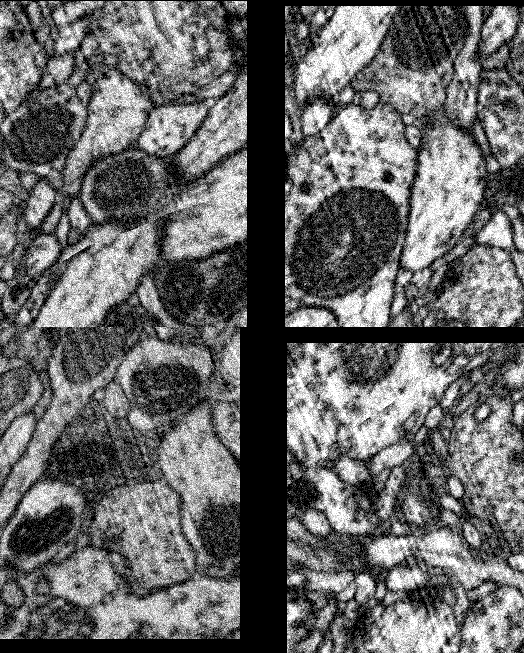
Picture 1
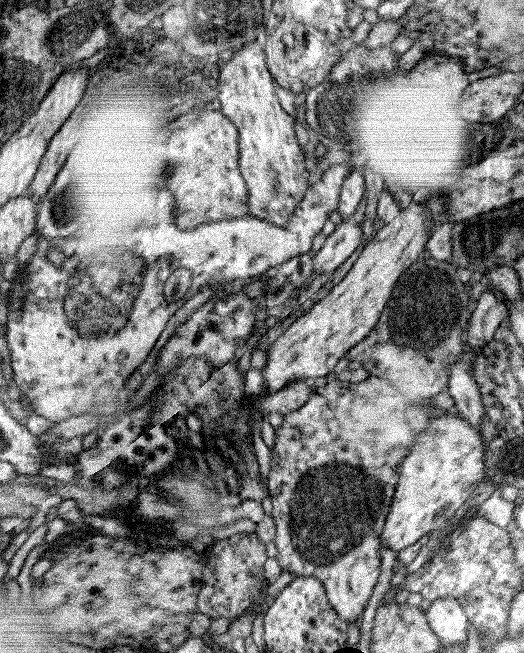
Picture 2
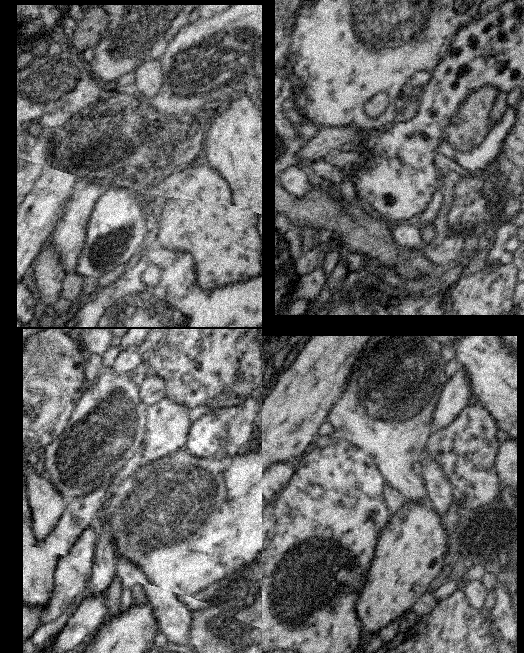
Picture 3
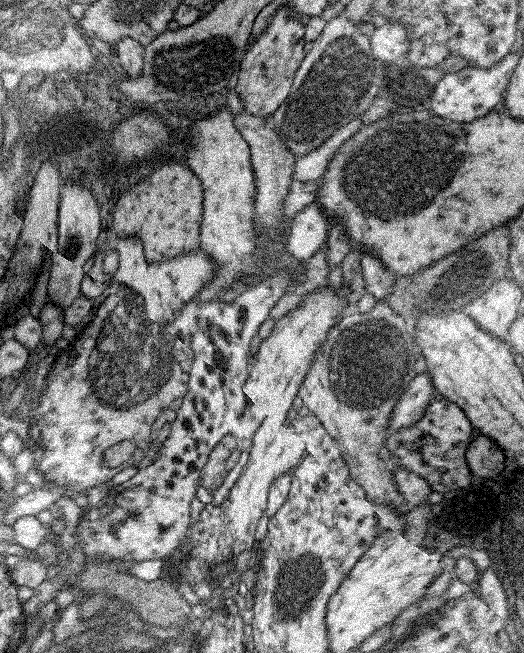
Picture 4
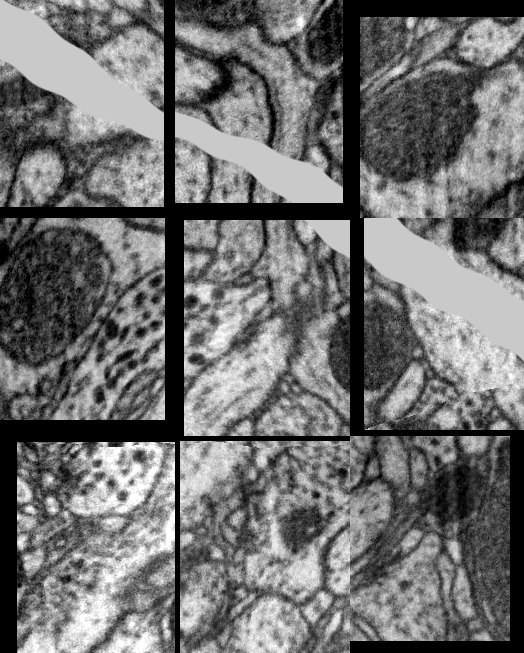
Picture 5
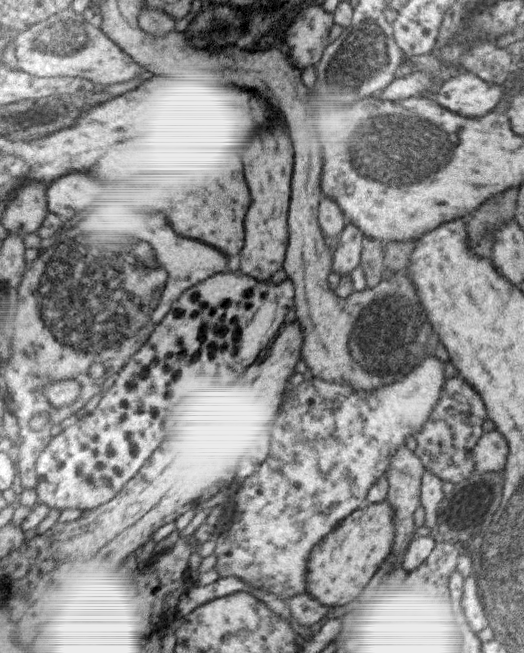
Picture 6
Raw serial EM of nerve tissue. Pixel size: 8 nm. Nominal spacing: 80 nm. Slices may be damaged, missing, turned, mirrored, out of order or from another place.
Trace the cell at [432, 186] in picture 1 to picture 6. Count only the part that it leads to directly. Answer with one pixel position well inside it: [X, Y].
[339, 568]

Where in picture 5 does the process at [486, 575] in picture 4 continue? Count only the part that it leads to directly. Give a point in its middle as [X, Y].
[462, 596]

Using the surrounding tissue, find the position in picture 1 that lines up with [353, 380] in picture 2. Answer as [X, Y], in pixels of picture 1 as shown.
[364, 105]

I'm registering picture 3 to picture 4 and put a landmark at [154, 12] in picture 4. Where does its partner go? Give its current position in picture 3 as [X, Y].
[169, 19]

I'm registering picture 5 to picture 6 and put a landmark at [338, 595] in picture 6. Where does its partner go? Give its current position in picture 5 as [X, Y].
[343, 589]

